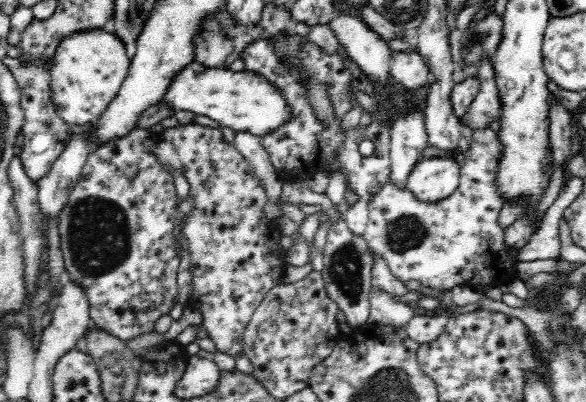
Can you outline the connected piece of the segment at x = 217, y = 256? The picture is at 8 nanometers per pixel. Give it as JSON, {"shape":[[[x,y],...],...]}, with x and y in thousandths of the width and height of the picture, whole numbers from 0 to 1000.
{"shape":[[[338,296],[331,308],[307,308],[302,311],[302,316],[282,318],[280,326],[265,336],[261,378],[266,383],[270,400],[275,403],[278,413],[285,415],[285,423],[292,423],[295,440],[300,435],[312,435],[312,440],[319,445],[319,455],[323,455],[321,485],[323,495],[329,500],[329,520],[316,535],[312,552],[309,555],[309,577],[314,587],[314,602],[317,604],[317,624],[324,644],[328,701],[333,716],[333,734],[329,734],[329,744],[324,746],[323,761],[338,769],[345,781],[345,808],[353,821],[353,833],[365,851],[369,866],[403,891],[415,878],[413,843],[416,841],[422,808],[428,801],[433,776],[449,751],[454,731],[478,706],[480,684],[486,679],[486,667],[490,662],[486,644],[488,614],[476,614],[476,600],[485,595],[485,587],[480,582],[480,570],[476,570],[476,560],[473,560],[476,550],[473,550],[473,542],[459,545],[456,530],[452,530],[452,510],[456,510],[456,500],[459,500],[454,465],[449,463],[447,445],[442,443],[439,428],[435,428],[433,413],[427,398],[411,383],[398,358],[387,356],[384,341],[381,341],[379,326],[357,301]]]}

